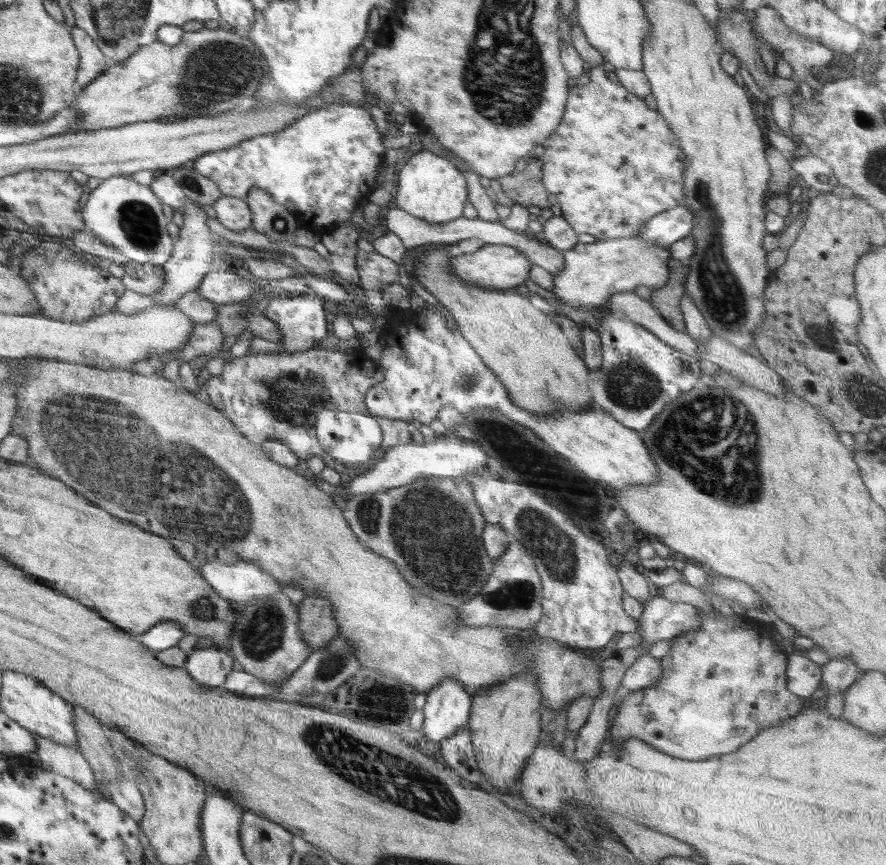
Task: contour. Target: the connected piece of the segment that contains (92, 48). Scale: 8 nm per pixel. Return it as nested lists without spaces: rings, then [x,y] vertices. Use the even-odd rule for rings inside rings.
[[[76,26],[72,30],[74,43],[77,44],[78,51],[81,52],[81,68],[77,83],[82,89],[100,77],[110,67],[110,63],[106,59],[105,52],[102,52],[101,48],[93,42],[88,31]]]

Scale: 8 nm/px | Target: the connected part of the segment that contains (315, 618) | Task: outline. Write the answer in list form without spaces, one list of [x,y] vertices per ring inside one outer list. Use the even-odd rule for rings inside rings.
[[[306,595],[297,610],[302,638],[313,650],[323,649],[339,634],[339,626],[326,597]]]

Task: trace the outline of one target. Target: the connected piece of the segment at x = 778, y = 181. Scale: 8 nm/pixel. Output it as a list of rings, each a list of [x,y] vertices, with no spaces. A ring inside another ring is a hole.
[[[767,147],[766,162],[771,170],[768,182],[768,192],[772,196],[788,195],[791,190],[791,180],[795,178],[795,171],[788,161],[787,154],[781,150]]]

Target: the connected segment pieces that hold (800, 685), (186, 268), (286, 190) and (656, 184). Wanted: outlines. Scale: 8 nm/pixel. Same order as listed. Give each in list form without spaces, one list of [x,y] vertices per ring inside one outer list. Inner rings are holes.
[[[794,652],[788,657],[787,689],[810,702],[812,694],[820,688],[823,665],[806,658],[804,652]]]
[[[187,198],[182,207],[184,225],[179,228],[179,239],[172,256],[163,265],[165,281],[162,288],[151,295],[143,295],[133,290],[125,289],[116,304],[116,308],[112,311],[121,312],[122,314],[138,314],[151,306],[173,306],[184,294],[194,291],[202,282],[204,275],[209,273],[209,268],[213,262],[214,247],[212,246],[212,239],[210,239],[207,214],[204,210],[205,205]]]
[[[321,104],[315,110],[308,110],[300,118],[295,118],[296,124],[276,134],[266,134],[247,138],[238,146],[226,150],[208,152],[200,158],[190,161],[188,166],[199,172],[203,177],[213,180],[222,195],[245,200],[250,190],[268,192],[273,201],[279,205],[294,206],[294,216],[300,223],[300,228],[306,228],[315,234],[324,234],[338,229],[350,221],[353,210],[357,209],[362,198],[368,197],[378,188],[377,176],[381,166],[391,154],[384,147],[382,135],[376,128],[376,123],[370,115],[370,110],[353,104]]]
[[[601,65],[592,67],[588,84],[569,88],[560,124],[542,146],[544,152],[537,159],[542,161],[543,186],[556,194],[561,216],[578,235],[584,232],[598,240],[637,236],[650,218],[676,208],[685,197],[682,174],[687,158],[666,119],[650,109],[644,98],[626,90],[615,71],[606,71]]]

